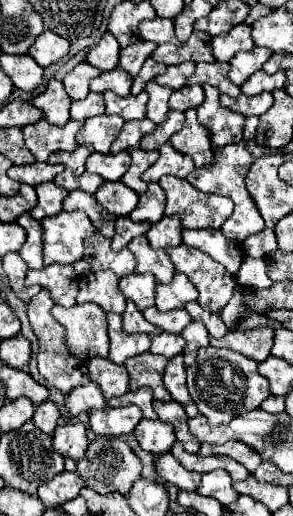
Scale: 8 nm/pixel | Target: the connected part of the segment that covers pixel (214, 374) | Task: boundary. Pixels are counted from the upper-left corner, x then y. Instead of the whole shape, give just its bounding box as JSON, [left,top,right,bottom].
[187,348,271,426]

